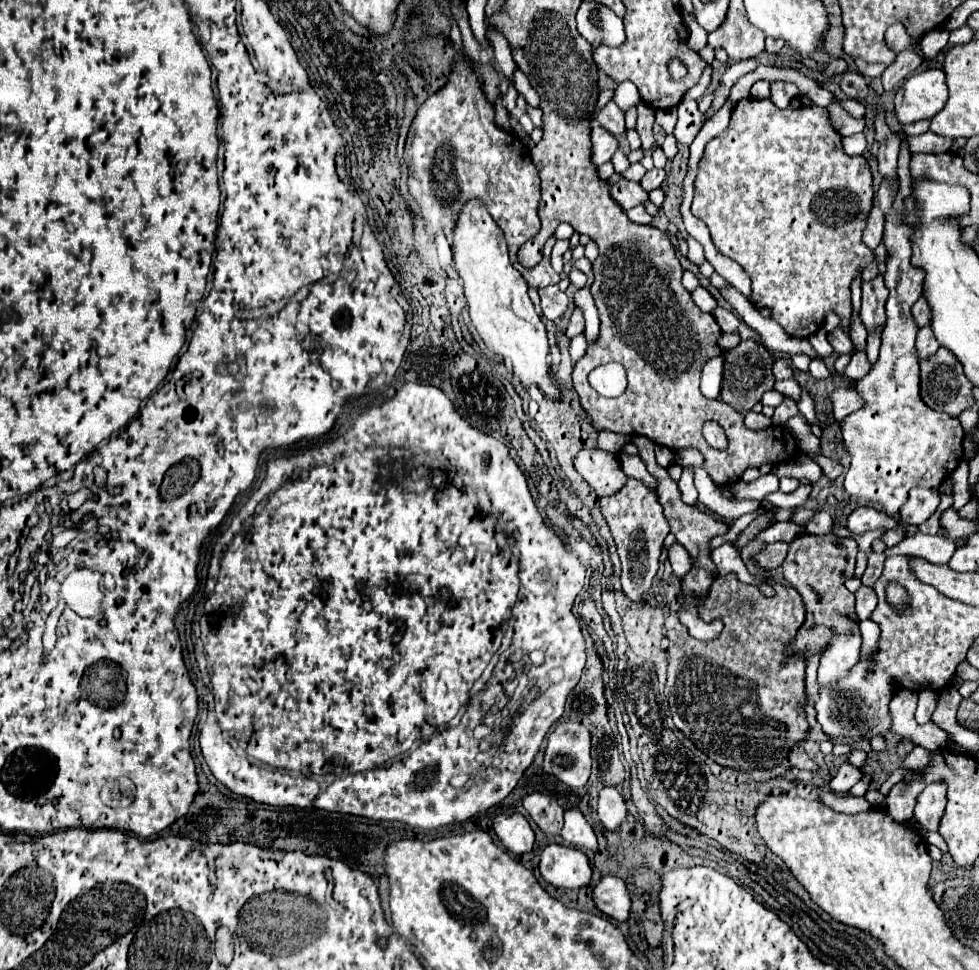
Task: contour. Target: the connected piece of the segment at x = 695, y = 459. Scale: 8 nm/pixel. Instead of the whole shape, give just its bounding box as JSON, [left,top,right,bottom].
[676,448,704,468]

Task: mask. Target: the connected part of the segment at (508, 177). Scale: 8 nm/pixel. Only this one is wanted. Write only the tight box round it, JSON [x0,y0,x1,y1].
[404,60,560,290]

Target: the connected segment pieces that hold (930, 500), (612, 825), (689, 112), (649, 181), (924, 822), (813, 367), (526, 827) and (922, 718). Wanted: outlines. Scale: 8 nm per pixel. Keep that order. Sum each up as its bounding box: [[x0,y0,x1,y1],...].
[[900,488,940,524],[598,788,628,830],[674,100,704,146],[640,170,664,192],[914,780,946,830],[810,358,830,380],[494,814,534,854],[914,690,938,724]]

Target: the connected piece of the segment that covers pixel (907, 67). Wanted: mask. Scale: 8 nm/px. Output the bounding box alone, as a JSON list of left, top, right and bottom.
[882,50,922,90]

